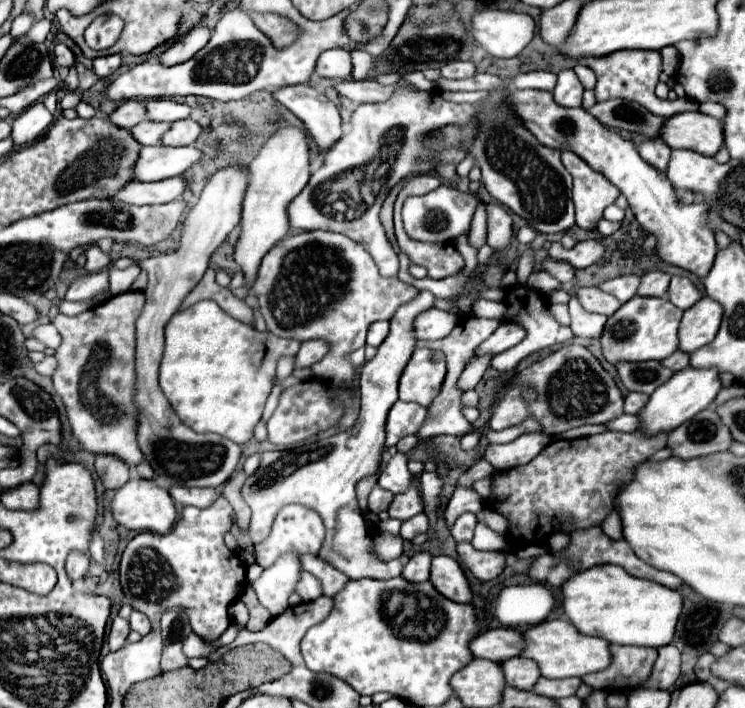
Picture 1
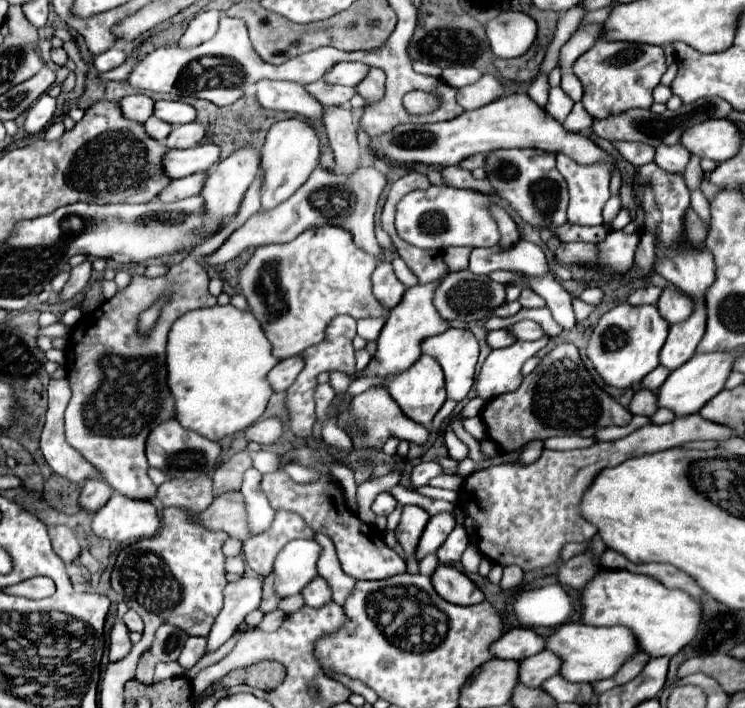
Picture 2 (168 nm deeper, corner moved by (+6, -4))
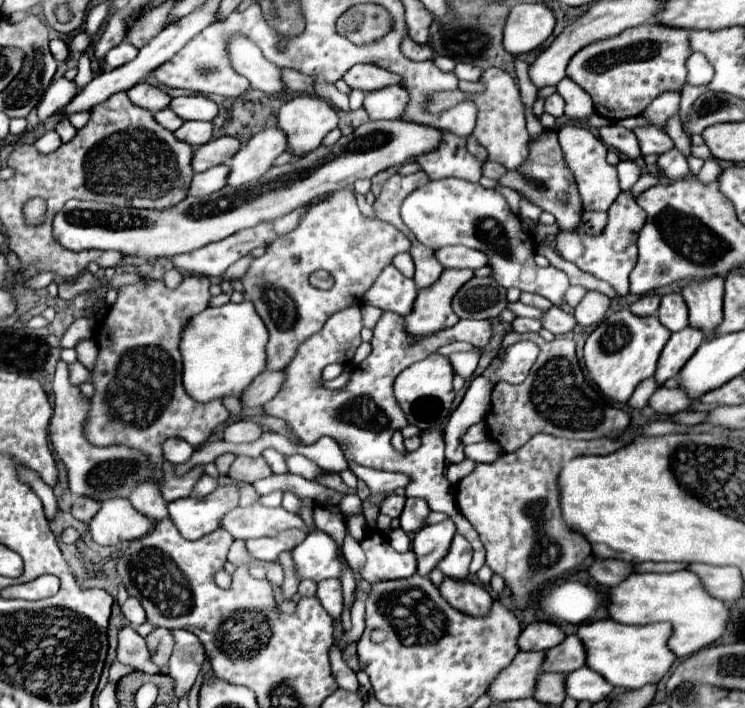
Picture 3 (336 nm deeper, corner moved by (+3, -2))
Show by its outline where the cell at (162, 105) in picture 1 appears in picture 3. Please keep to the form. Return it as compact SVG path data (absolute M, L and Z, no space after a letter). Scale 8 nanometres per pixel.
M205 96L173 98L169 108L183 120L213 120L217 116L217 104Z

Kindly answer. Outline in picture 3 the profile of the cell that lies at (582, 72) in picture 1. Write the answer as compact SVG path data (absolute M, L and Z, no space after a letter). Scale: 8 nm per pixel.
M563 78L557 84L557 92L565 98L567 102L565 114L571 120L585 120L595 112L591 104L591 96L587 96L587 92L583 92L583 88L579 88L579 84L575 84L571 78Z

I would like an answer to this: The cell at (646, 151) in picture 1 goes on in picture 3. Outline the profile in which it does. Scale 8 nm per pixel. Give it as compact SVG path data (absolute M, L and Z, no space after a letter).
M611 124L611 126L603 126L599 130L599 136L601 136L601 140L607 146L615 148L619 154L627 156L629 160L637 160L641 156L641 152L639 152L639 140L635 140L633 130L627 130L623 126Z

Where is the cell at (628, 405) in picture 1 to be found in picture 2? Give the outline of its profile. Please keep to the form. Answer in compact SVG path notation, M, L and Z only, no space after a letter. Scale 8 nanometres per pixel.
M640 390L634 394L632 402L630 402L630 412L632 414L644 414L644 416L652 416L658 410L658 396L650 390Z

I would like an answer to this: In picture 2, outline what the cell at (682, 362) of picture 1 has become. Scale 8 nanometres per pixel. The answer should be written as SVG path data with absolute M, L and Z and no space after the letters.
M658 366L654 368L642 382L640 382L640 388L646 388L646 390L658 390L658 386L662 386L662 382L668 378L668 368L664 366Z

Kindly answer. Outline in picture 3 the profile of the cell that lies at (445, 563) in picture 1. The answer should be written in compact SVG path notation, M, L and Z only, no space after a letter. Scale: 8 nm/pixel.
M443 578L441 596L457 610L471 614L471 616L483 616L489 612L493 598L481 584L473 584L469 580L447 580Z

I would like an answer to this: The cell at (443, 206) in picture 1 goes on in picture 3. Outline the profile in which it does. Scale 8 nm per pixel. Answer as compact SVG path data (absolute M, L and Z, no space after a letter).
M457 178L435 180L405 198L401 206L401 218L421 244L433 250L439 250L447 244L479 248L489 256L493 278L503 288L519 288L521 292L545 296L553 302L553 306L563 308L565 312L573 312L573 306L565 302L565 292L569 288L567 274L557 268L539 268L533 262L533 236L521 230L519 220L513 216L499 192Z

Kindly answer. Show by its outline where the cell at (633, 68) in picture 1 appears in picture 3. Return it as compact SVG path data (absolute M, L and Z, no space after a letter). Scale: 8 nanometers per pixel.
M641 24L635 28L627 28L619 36L607 38L593 42L585 48L581 48L569 62L567 66L567 76L575 80L591 98L595 112L605 116L607 120L623 120L629 116L639 116L643 110L653 102L653 98L665 90L681 90L685 84L687 68L685 60L689 58L691 48L689 48L689 38L687 30L677 30L677 28L667 28L659 24Z

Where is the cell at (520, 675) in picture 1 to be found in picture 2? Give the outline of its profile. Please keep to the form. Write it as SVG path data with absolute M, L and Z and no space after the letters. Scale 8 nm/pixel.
M544 650L544 652L524 658L520 662L520 682L524 682L526 686L532 686L532 688L538 688L544 680L558 674L560 668L562 668L560 656L556 656L550 650Z

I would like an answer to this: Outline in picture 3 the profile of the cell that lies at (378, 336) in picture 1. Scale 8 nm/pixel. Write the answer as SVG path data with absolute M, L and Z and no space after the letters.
M363 306L363 326L365 328L375 328L381 316L383 316L383 310L373 308L373 306Z

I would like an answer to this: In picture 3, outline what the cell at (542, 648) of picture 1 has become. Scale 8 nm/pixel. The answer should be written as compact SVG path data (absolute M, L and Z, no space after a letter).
M609 618L585 622L579 626L575 636L583 642L587 650L587 666L599 672L613 686L633 690L645 684L657 684L665 672L675 662L675 654L667 648L667 638L671 634L671 624L647 624L647 626L627 626L613 622Z

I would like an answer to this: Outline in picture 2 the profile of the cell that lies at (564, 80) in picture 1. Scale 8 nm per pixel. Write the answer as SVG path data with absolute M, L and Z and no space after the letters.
M552 88L550 90L550 100L548 100L548 106L546 106L546 112L558 120L558 122L564 122L566 116L570 114L574 102L568 98L568 94L562 90L562 88Z

